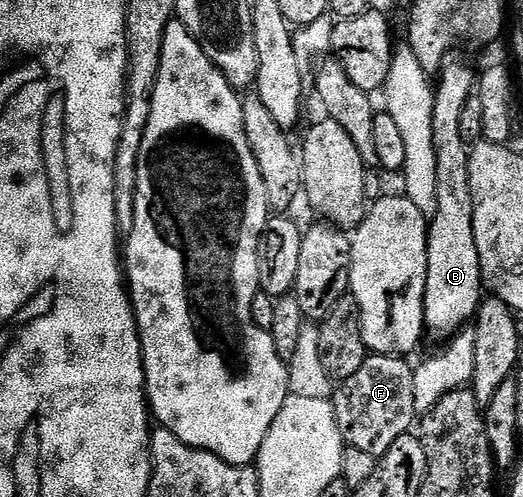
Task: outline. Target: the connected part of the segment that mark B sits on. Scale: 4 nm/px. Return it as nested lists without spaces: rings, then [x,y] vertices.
[[[445,63],[438,73],[439,82],[434,91],[434,158],[438,158],[438,210],[430,217],[428,226],[428,273],[426,274],[426,294],[424,295],[424,327],[427,335],[451,338],[465,327],[464,324],[475,317],[481,303],[482,281],[480,279],[480,255],[474,242],[474,222],[472,221],[472,195],[470,194],[470,174],[468,173],[468,153],[470,146],[462,138],[459,126],[462,106],[474,94],[474,72],[464,64]]]

